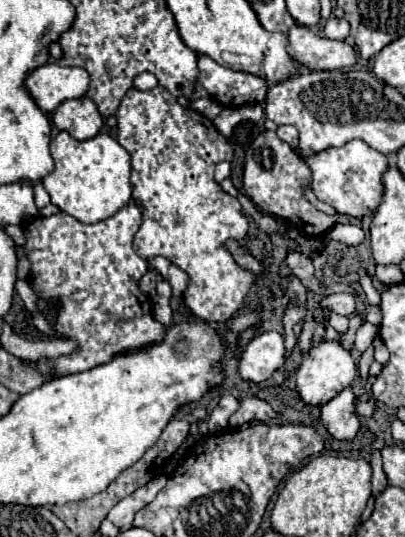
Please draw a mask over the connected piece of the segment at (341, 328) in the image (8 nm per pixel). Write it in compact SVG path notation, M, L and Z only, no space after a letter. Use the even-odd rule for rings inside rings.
M331 314L329 324L335 328L335 332L337 332L339 338L341 338L341 336L347 332L347 328L349 328L349 318L343 318L343 316L337 316L337 314Z

